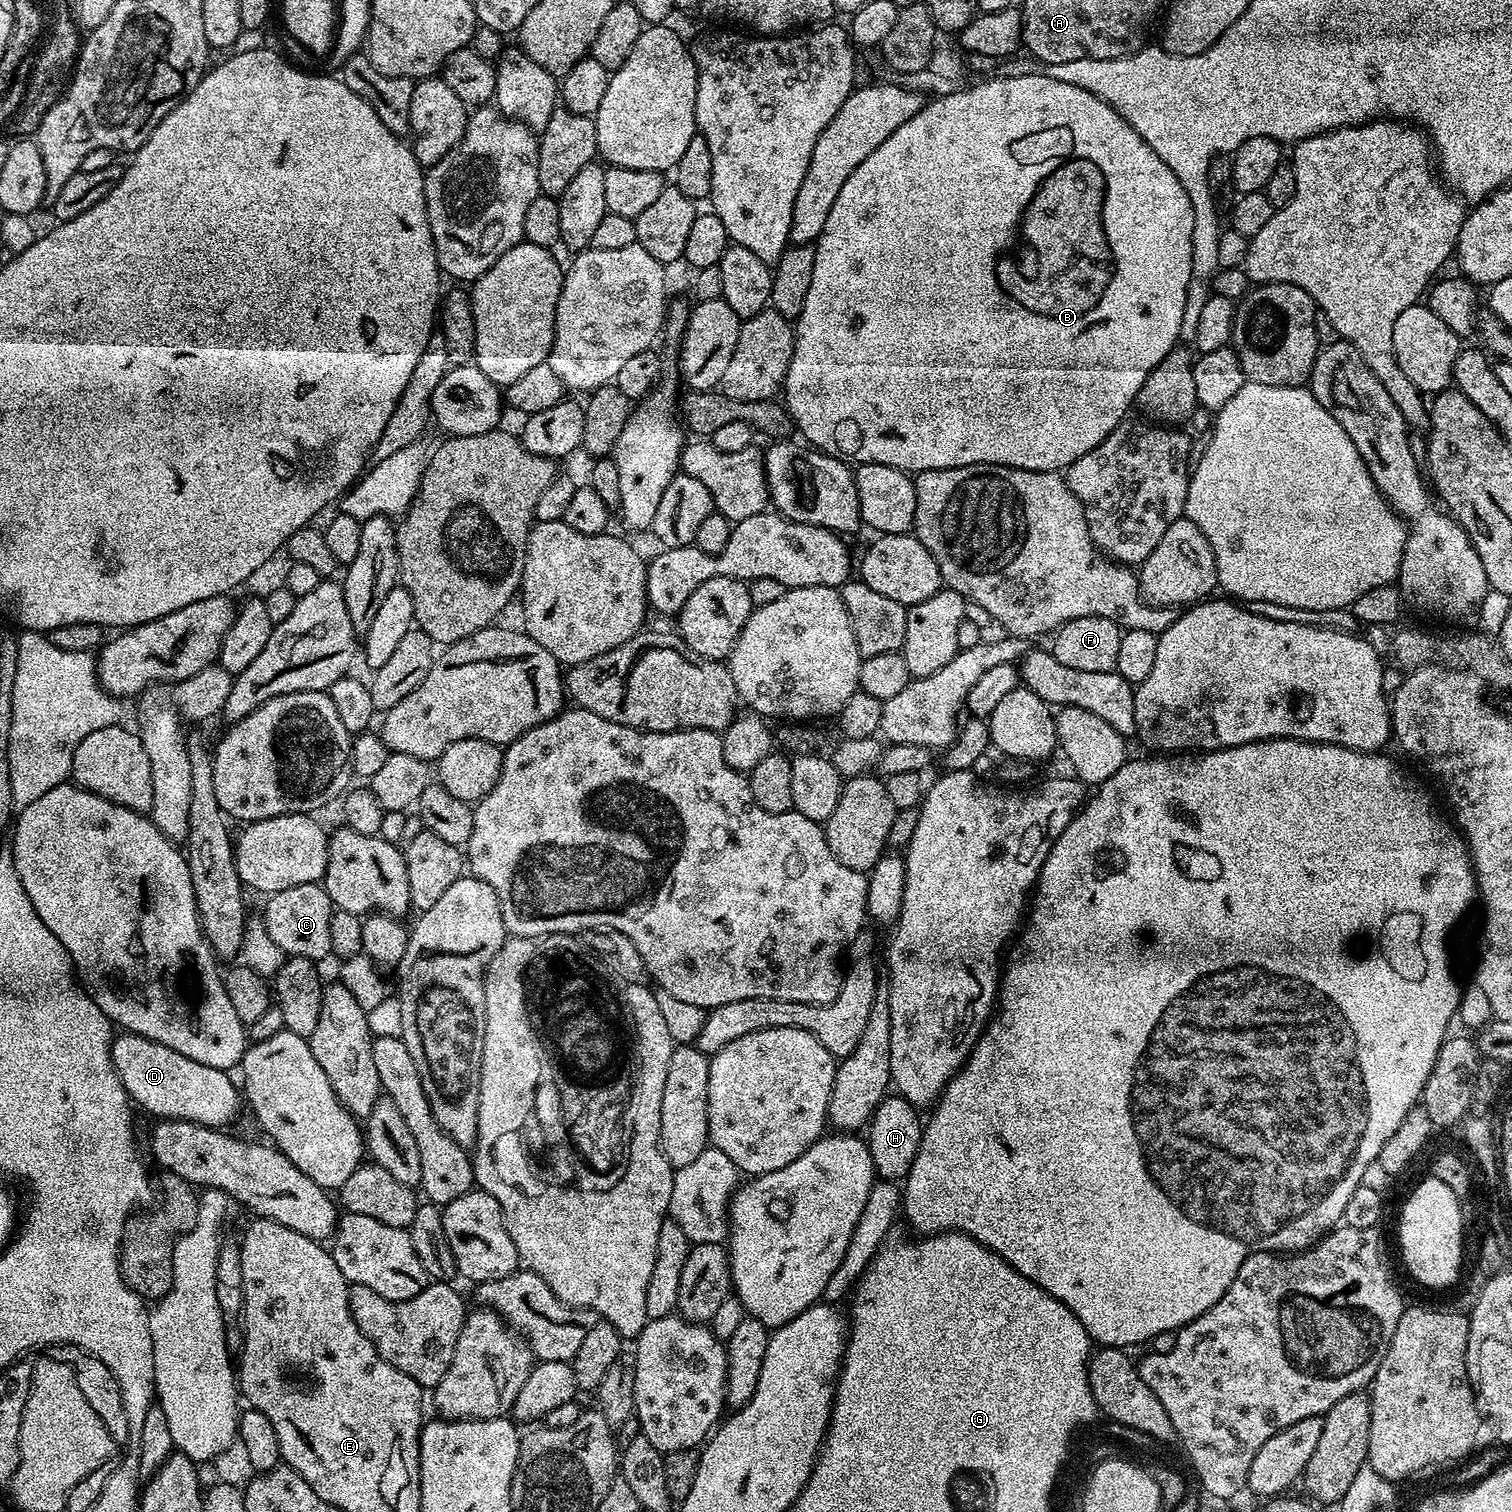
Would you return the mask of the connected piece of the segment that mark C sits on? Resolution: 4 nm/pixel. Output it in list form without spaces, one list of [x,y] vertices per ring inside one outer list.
[[[323,883],[290,886],[290,890],[271,893],[267,897],[262,919],[274,944],[283,950],[285,957],[301,956],[323,962],[332,956],[330,930],[334,905]]]

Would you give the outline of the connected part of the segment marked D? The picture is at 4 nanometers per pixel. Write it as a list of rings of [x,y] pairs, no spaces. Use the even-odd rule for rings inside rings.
[[[124,1032],[113,1039],[112,1064],[129,1097],[135,1103],[137,1100],[146,1111],[153,1112],[153,1117],[166,1120],[189,1120],[195,1124],[205,1124],[208,1128],[223,1129],[235,1118],[240,1104],[242,1108],[242,1096],[238,1091],[237,1081],[235,1084],[228,1077],[231,1075],[225,1069],[202,1066],[202,1062],[194,1062],[194,1058],[186,1058],[186,1054],[178,1054],[178,1050],[170,1050],[144,1036],[136,1036],[133,1032]]]

